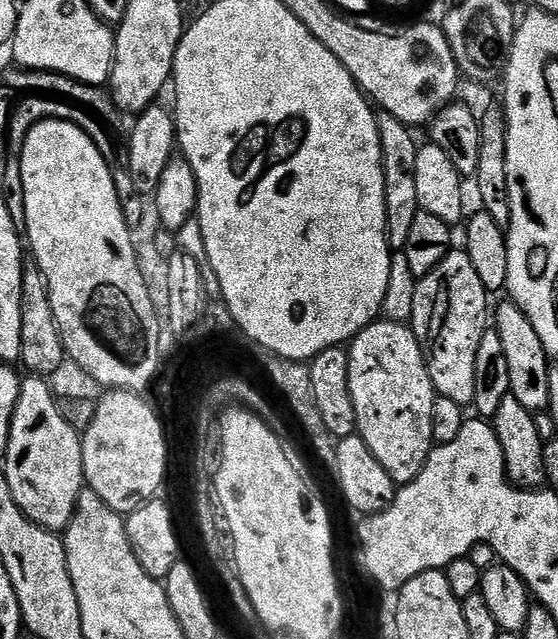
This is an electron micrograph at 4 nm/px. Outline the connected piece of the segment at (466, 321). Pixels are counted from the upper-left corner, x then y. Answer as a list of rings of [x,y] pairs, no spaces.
[[[449,251],[444,261],[434,269],[436,276],[452,276],[452,284],[448,284],[448,288],[456,288],[456,292],[452,292],[452,316],[442,316],[448,322],[448,332],[439,329],[438,349],[444,356],[434,356],[434,366],[439,368],[440,372],[433,372],[432,380],[436,384],[437,393],[443,399],[445,396],[456,404],[471,405],[476,398],[476,359],[479,347],[482,346],[482,338],[490,331],[490,291],[483,285],[467,251],[456,251]]]

